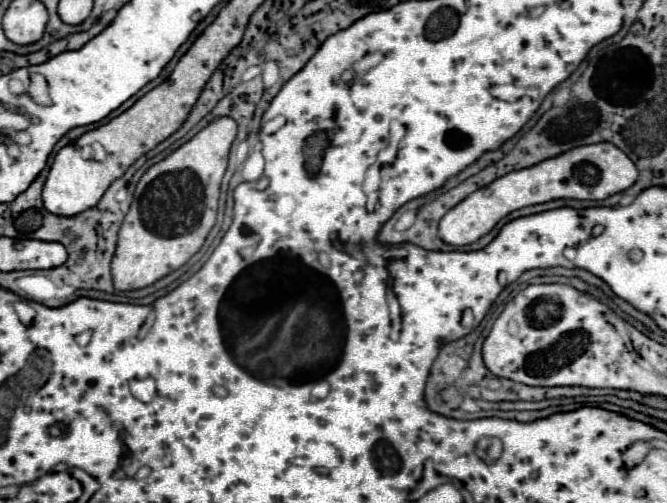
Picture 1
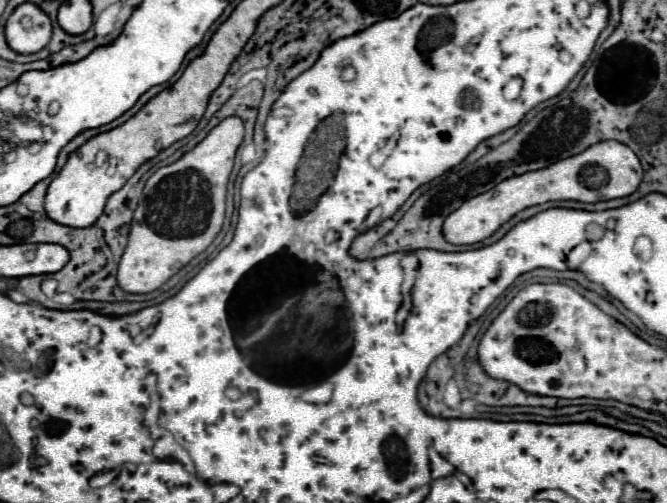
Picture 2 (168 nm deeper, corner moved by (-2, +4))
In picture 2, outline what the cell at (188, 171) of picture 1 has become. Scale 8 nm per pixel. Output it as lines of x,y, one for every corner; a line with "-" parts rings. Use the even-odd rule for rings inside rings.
226,117
194,149
150,175
118,265
116,279
124,291
150,293
158,289
214,241
224,221
226,185
242,139
244,125
240,117

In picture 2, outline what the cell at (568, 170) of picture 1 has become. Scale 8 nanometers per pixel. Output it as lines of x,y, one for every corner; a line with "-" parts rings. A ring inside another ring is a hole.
600,141
586,151
560,159
544,169
508,177
488,193
464,201
444,221
444,237
452,245
472,245
490,237
502,223
512,219
518,211
546,201
572,199
580,203
596,203
604,199
626,197
638,189
642,181
642,165
636,153
620,141

